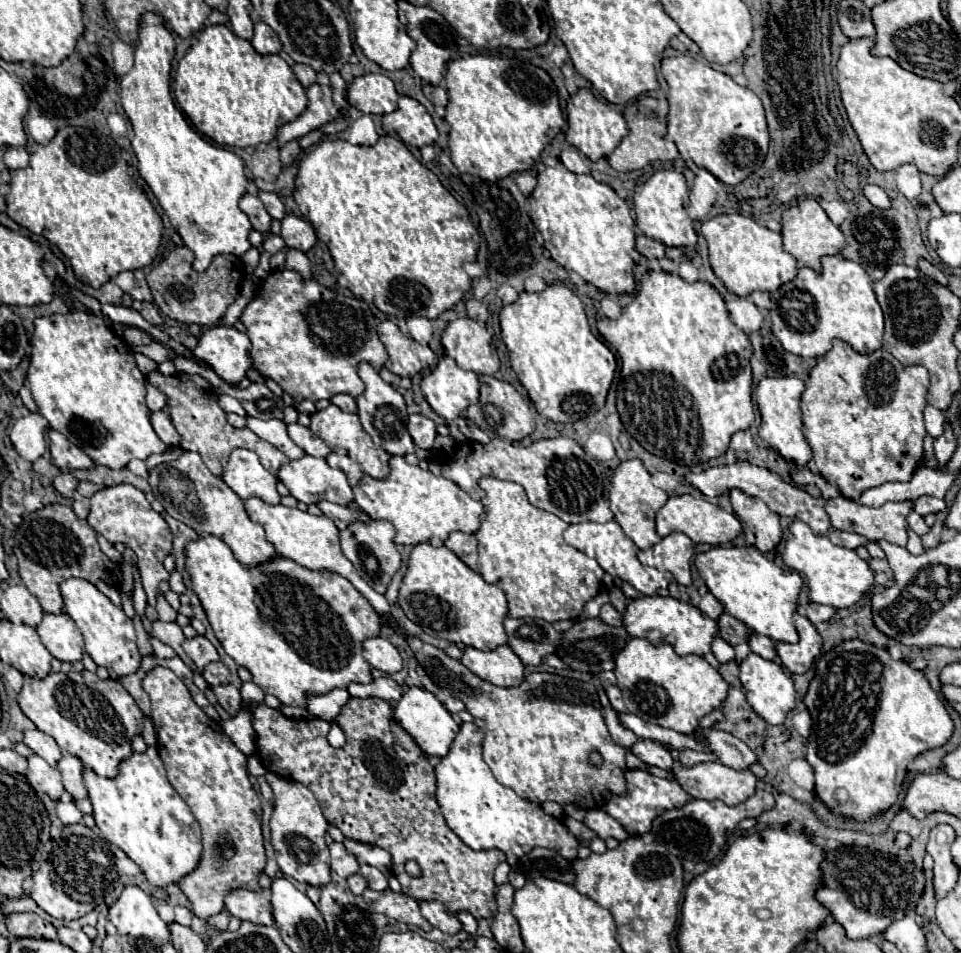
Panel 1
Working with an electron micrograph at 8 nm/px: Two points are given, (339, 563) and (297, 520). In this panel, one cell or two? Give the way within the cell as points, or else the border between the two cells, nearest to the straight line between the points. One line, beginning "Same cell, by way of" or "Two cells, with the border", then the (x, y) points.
Same cell, by way of (311, 547)

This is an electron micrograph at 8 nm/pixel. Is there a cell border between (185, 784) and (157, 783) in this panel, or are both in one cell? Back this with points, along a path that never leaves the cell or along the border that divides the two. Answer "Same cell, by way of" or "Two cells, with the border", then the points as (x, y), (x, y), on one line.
Two cells, with the border (156, 747), (159, 757), (161, 757), (165, 764), (167, 779), (171, 787), (189, 805), (191, 813), (199, 822), (203, 844), (201, 862), (199, 863)

